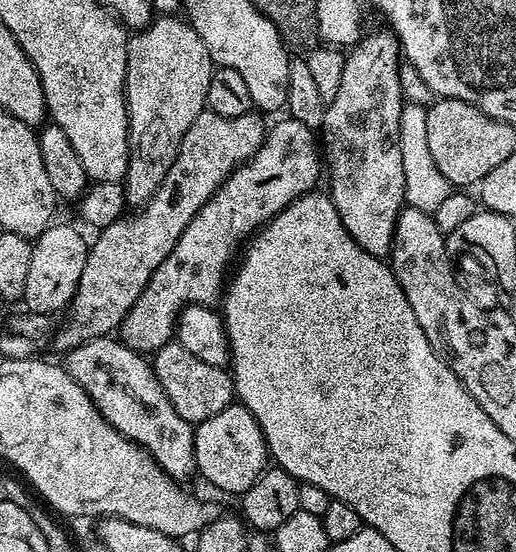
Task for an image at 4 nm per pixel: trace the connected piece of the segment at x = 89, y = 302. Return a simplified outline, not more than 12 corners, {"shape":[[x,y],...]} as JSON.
{"shape":[[196,115],[145,205],[87,248],[59,351],[113,334],[268,129]]}

